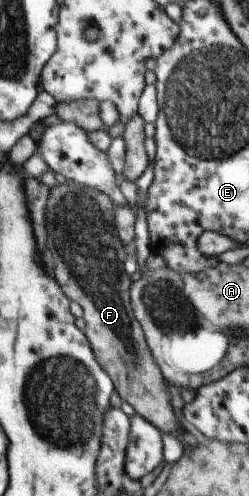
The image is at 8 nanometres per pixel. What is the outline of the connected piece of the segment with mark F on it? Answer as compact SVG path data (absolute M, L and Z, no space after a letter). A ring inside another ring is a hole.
M66 180L50 187L44 208L44 224L47 230L47 254L51 254L51 270L59 286L63 286L62 290L66 293L66 297L82 308L81 318L84 320L82 333L89 339L99 366L113 380L115 392L130 404L138 415L147 419L147 422L158 427L166 435L173 435L182 442L183 446L195 445L197 444L195 439L181 428L174 415L166 381L153 360L140 324L133 316L128 295L131 281L122 269L126 253L114 228L114 205L103 191L84 187L75 181Z

